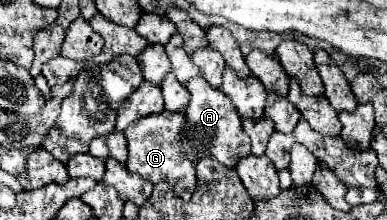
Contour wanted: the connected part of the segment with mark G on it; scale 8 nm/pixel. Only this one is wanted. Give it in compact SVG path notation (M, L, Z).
M163 110L159 114L149 114L147 118L133 122L123 134L127 136L129 142L129 158L125 162L127 170L131 174L141 174L145 180L153 184L167 182L173 188L173 192L187 202L191 200L191 194L197 186L197 176L195 176L195 164L191 164L191 160L183 154L181 132L185 120L187 120L185 112Z

